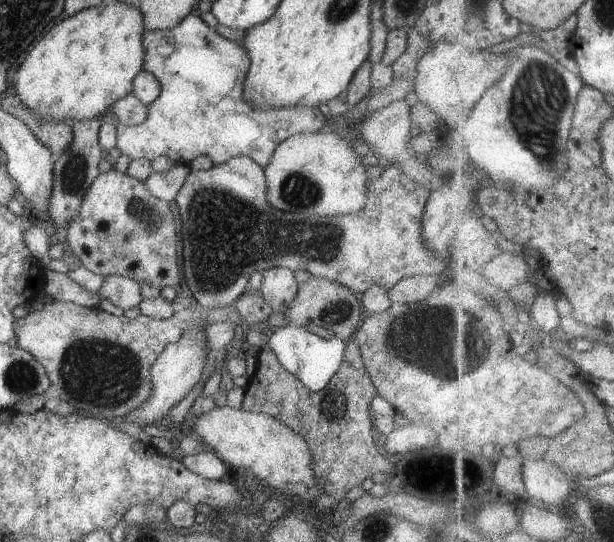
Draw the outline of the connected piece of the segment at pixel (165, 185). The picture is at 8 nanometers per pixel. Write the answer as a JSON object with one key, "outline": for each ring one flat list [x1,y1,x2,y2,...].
{"outline":[[176,163,174,168,167,172,153,171,144,180,144,183,155,198,169,203,174,200,189,171,188,165]]}

